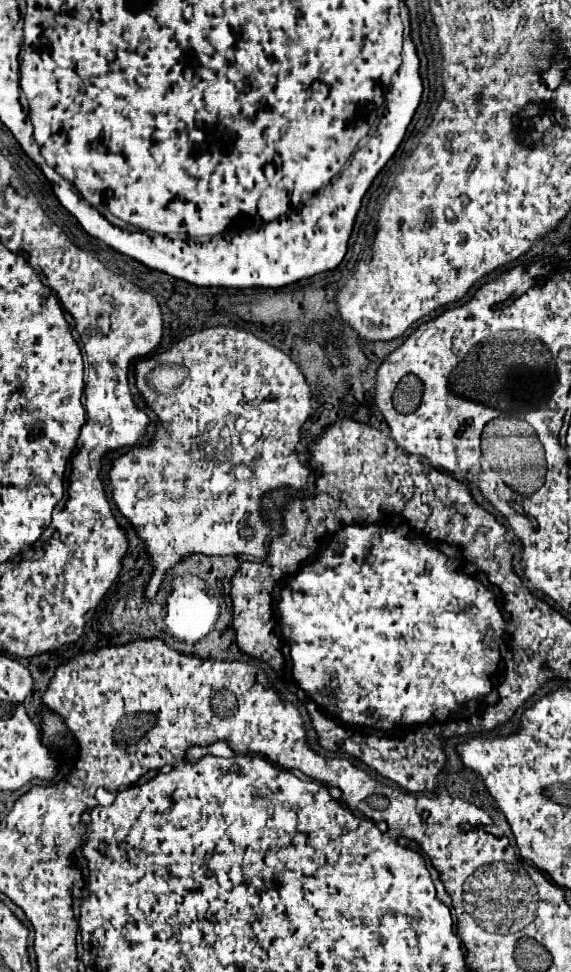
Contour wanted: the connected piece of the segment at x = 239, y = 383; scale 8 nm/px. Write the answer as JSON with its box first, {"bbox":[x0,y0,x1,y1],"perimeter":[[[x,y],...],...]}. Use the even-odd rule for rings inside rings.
{"bbox":[108,326,310,598],"perimeter":[[[218,326],[218,328],[206,328],[206,330],[196,331],[192,336],[180,340],[168,352],[152,354],[139,359],[134,368],[138,390],[142,392],[142,396],[146,398],[148,406],[156,412],[159,420],[156,434],[152,438],[152,440],[158,440],[158,442],[154,446],[144,448],[144,450],[132,450],[132,452],[126,452],[124,456],[116,458],[114,460],[114,466],[112,466],[110,474],[108,474],[108,478],[112,482],[112,498],[114,498],[114,502],[118,504],[120,512],[138,528],[138,536],[146,542],[146,548],[150,552],[150,558],[152,558],[152,564],[154,564],[154,576],[148,582],[148,586],[146,586],[146,596],[152,598],[158,592],[160,584],[162,584],[164,572],[168,568],[172,568],[180,558],[184,558],[188,554],[208,554],[208,556],[222,556],[222,554],[234,554],[234,556],[238,556],[238,554],[246,554],[246,556],[254,556],[254,558],[264,558],[266,556],[264,542],[266,542],[266,536],[268,536],[268,528],[266,528],[266,520],[260,514],[260,498],[266,492],[276,490],[276,488],[282,488],[282,486],[304,488],[306,478],[308,478],[308,472],[310,472],[300,462],[300,458],[296,454],[296,444],[300,440],[300,426],[310,416],[310,386],[306,384],[306,378],[298,370],[296,362],[290,356],[286,356],[282,350],[270,346],[268,342],[256,338],[254,334],[250,334],[246,330],[236,330],[236,328],[228,328],[228,326]],[[160,368],[166,368],[166,376],[168,374],[174,374],[174,370],[178,370],[178,378],[182,378],[178,382],[178,388],[162,390],[162,388],[158,388],[158,384],[152,384],[150,382],[152,372],[156,372]],[[216,470],[220,470],[220,476],[214,476]],[[138,490],[150,490],[152,494],[142,500],[142,498],[138,498]],[[248,520],[250,520],[250,532],[248,532],[250,536],[244,532]]]}

